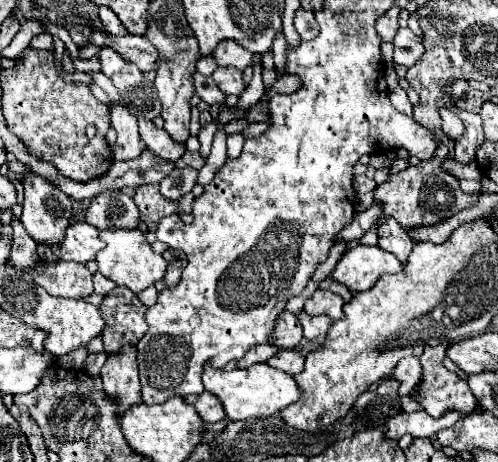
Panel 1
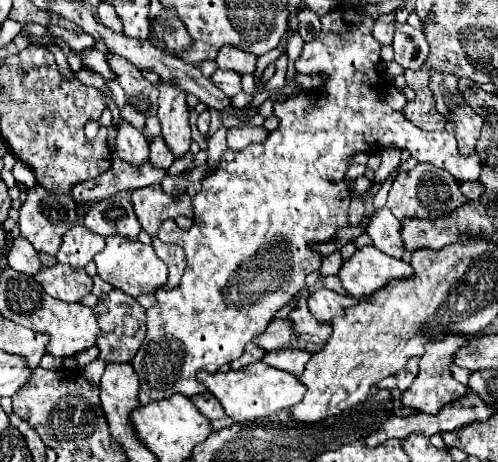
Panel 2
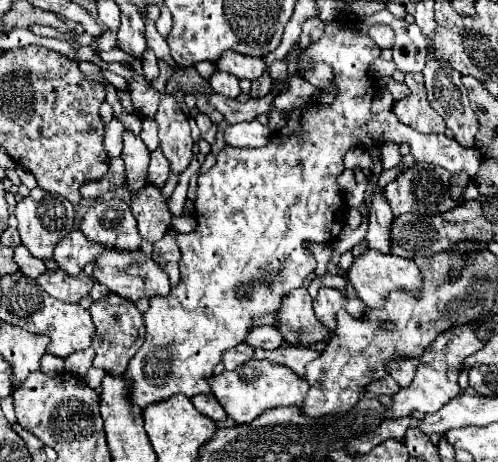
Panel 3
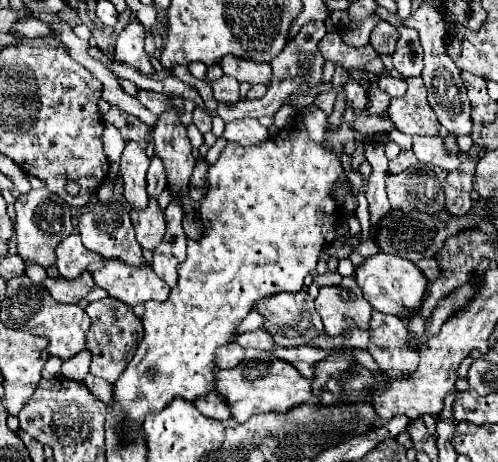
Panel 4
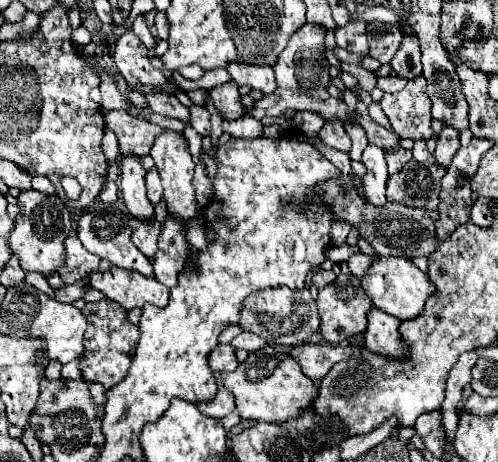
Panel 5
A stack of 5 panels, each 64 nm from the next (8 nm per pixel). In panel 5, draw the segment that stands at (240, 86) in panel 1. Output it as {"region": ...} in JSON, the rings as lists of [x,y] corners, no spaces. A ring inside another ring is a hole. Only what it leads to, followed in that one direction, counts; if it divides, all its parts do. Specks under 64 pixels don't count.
{"region":[[[234,80],[214,86],[210,90],[210,96],[218,108],[218,112],[224,116],[224,120],[236,120],[242,116],[242,102],[240,102],[240,92],[238,92],[238,84]]]}

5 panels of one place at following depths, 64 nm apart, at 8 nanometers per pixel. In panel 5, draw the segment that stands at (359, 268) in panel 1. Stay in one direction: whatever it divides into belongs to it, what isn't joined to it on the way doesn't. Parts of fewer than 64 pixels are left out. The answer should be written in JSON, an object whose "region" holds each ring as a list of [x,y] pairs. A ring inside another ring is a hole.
{"region":[[[384,256],[374,258],[366,274],[360,278],[360,282],[364,292],[372,300],[374,308],[380,308],[382,312],[392,314],[400,320],[416,318],[424,308],[426,298],[434,292],[430,278],[422,270],[418,270],[410,260],[404,258],[384,258]]]}

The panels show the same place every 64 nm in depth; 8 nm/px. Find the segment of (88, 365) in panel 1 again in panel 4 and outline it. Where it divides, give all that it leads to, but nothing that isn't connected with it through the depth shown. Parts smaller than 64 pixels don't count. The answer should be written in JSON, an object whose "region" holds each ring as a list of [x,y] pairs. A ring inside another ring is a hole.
{"region":[[[86,374],[86,378],[84,378],[84,384],[88,386],[88,390],[96,396],[96,398],[100,398],[102,402],[108,402],[110,400],[110,396],[112,396],[112,386],[110,384],[106,384],[106,380],[102,380],[102,378],[96,378],[94,374]]]}

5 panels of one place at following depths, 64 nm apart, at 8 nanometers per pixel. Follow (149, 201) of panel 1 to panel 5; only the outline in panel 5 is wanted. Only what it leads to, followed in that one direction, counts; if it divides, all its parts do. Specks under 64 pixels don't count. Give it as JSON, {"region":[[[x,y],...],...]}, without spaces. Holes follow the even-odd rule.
{"region":[[[130,216],[130,228],[132,228],[132,242],[136,244],[136,248],[152,258],[158,246],[158,236],[162,232],[160,222],[156,220],[140,220],[140,218],[132,218]]]}

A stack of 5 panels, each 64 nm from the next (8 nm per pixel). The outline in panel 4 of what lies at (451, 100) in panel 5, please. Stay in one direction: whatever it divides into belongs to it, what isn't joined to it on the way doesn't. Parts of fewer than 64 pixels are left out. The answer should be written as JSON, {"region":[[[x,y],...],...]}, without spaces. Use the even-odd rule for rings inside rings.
{"region":[[[422,2],[420,8],[416,12],[412,12],[412,16],[408,20],[400,20],[396,14],[386,12],[384,8],[376,8],[376,14],[390,22],[390,24],[404,24],[410,26],[414,30],[418,30],[420,34],[420,44],[424,48],[424,70],[422,70],[422,78],[424,78],[424,86],[428,92],[428,102],[432,106],[432,110],[436,112],[440,124],[452,132],[454,136],[470,136],[472,134],[472,116],[470,116],[470,102],[468,96],[464,92],[464,84],[460,78],[460,70],[452,64],[450,56],[446,54],[446,46],[444,46],[444,38],[446,38],[446,30],[444,30],[444,22],[440,18],[440,14],[436,12],[434,6]]]}

